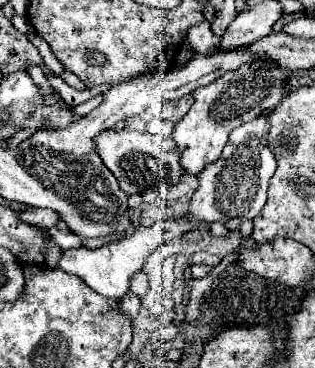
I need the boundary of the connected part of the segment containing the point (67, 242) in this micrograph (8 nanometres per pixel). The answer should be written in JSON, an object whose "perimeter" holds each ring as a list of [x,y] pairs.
{"perimeter":[[[51,227],[51,229],[45,229],[45,231],[53,239],[53,243],[59,245],[61,249],[81,247],[81,237],[75,237],[71,231],[61,231],[59,227]]]}

